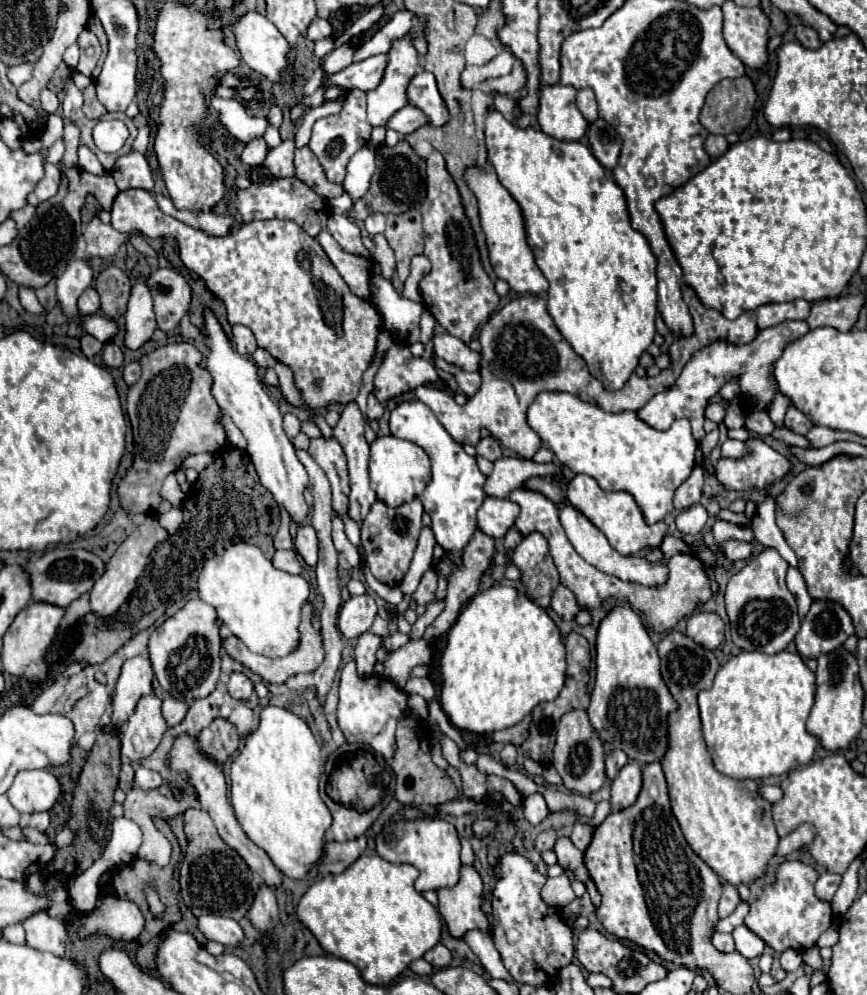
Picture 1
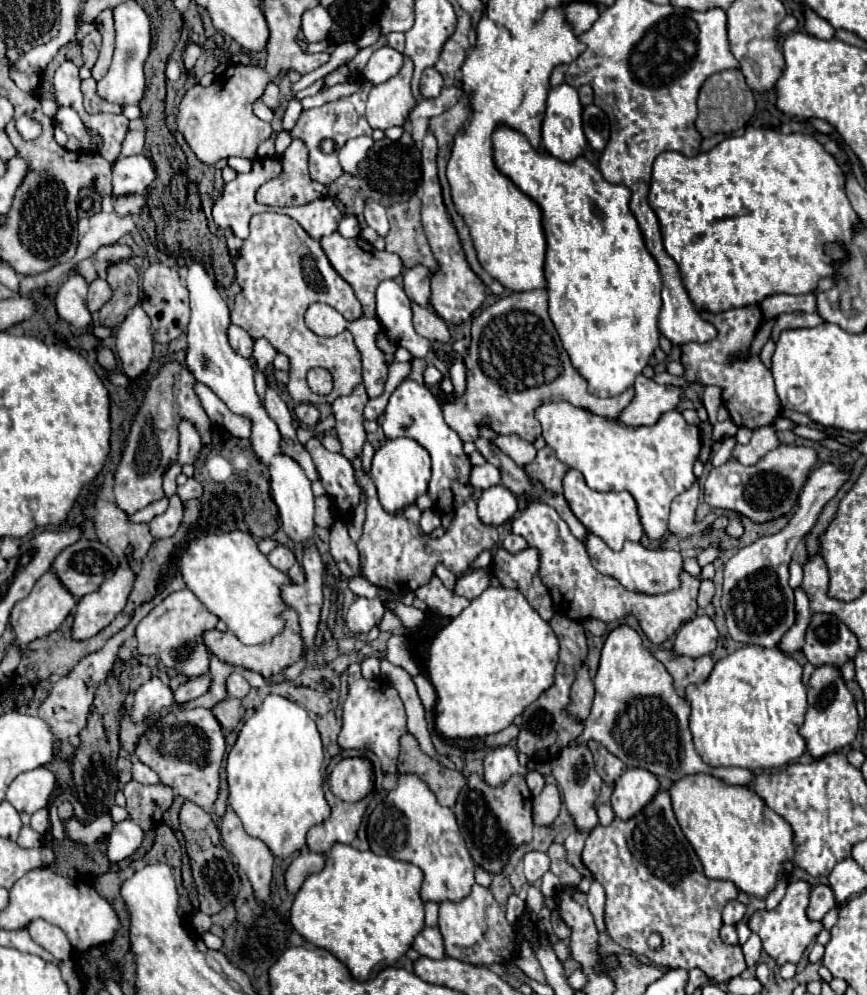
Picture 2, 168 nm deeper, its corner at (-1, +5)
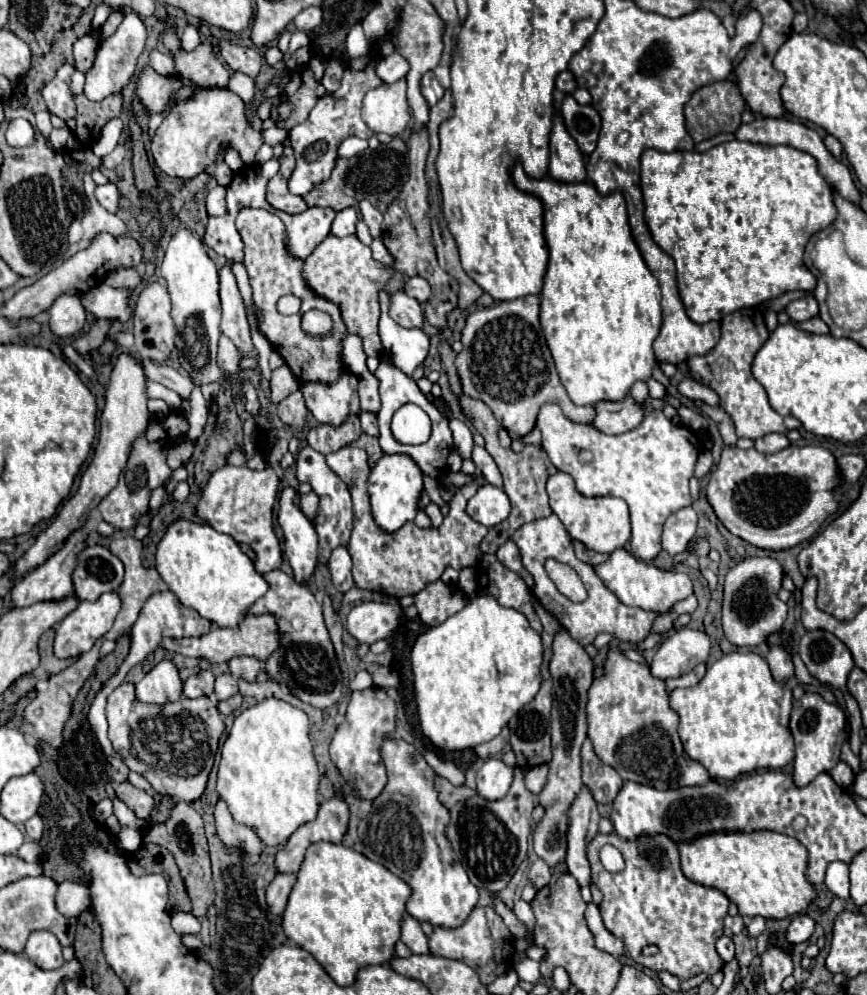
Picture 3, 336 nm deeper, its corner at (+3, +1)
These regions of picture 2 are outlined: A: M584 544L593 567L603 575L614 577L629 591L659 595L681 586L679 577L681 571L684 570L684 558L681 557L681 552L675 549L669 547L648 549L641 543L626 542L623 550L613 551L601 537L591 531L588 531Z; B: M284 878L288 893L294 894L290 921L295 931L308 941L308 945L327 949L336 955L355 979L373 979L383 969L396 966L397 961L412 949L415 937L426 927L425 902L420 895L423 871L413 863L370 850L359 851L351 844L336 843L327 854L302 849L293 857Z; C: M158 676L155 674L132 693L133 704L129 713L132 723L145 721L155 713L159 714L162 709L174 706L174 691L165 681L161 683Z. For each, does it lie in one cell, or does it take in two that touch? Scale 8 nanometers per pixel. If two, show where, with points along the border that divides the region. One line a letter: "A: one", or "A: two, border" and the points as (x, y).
A: one
B: two, border (326, 854), (325, 864), (322, 869), (311, 874), (295, 894)
C: one

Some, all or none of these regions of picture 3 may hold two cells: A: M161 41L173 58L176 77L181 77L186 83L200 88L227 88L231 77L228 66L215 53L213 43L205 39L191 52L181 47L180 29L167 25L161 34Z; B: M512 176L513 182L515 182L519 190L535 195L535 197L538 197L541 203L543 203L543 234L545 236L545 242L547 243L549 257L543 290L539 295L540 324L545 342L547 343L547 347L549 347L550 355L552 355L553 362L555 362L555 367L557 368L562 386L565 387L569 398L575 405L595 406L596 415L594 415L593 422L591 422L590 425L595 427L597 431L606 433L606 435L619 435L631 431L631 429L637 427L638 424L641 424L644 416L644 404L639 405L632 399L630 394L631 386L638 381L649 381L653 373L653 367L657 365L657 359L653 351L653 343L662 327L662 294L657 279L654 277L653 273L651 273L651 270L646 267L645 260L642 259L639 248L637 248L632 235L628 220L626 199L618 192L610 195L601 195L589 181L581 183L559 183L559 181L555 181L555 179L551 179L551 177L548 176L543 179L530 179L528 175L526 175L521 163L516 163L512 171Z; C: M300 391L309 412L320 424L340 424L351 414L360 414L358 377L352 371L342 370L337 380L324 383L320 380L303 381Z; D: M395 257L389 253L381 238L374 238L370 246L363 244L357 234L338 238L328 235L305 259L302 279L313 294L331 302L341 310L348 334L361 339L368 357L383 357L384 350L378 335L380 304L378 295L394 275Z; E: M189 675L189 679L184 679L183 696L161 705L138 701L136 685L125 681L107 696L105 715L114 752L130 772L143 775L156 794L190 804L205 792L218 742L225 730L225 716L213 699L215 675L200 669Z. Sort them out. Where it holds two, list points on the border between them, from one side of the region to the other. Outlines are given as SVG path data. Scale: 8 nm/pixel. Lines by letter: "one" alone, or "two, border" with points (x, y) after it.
A: one
B: two, border (629, 394), (621, 400), (599, 400), (594, 405)
C: one
D: two, border (370, 246), (372, 258), (380, 265), (393, 270)
E: two, border (183, 696), (192, 698), (204, 694), (212, 697)

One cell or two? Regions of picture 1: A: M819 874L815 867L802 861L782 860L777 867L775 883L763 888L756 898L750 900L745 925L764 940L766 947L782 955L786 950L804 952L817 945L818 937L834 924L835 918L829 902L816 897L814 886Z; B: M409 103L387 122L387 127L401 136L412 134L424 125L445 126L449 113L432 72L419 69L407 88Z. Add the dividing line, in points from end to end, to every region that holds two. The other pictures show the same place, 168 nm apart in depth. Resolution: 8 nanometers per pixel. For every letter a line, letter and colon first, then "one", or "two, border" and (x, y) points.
A: one
B: two, border (408, 103), (415, 105), (427, 117), (429, 124)

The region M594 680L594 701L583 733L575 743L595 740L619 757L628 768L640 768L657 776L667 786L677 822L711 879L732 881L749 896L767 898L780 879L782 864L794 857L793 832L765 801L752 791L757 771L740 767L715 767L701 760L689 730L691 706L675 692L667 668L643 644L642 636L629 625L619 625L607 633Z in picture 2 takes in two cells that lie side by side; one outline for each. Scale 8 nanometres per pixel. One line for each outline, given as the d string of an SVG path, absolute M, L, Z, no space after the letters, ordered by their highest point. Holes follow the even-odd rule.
M629 625L607 633L594 680L594 701L583 733L575 743L595 740L619 757L628 768L640 768L657 776L664 786L685 775L709 773L725 783L751 787L757 771L740 767L715 767L701 760L689 730L691 706L675 692L667 668L643 644L642 636Z
M709 773L685 775L678 781L671 782L667 788L675 818L699 856L705 875L711 879L732 881L737 889L749 896L767 898L780 879L782 864L794 857L793 832L789 823L767 807L751 787L725 783L724 779L718 779Z

